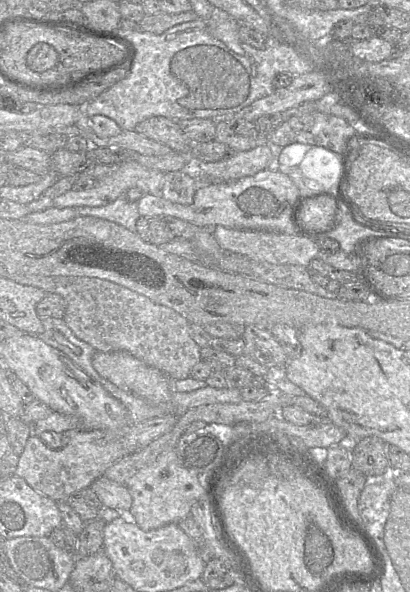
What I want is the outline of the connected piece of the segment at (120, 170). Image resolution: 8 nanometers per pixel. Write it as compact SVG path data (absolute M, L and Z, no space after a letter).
M126 161L101 179L97 179L96 186L86 191L69 190L56 197L53 206L66 207L99 207L107 205L131 188L139 188L145 194L163 197L165 173L149 169L136 161Z

